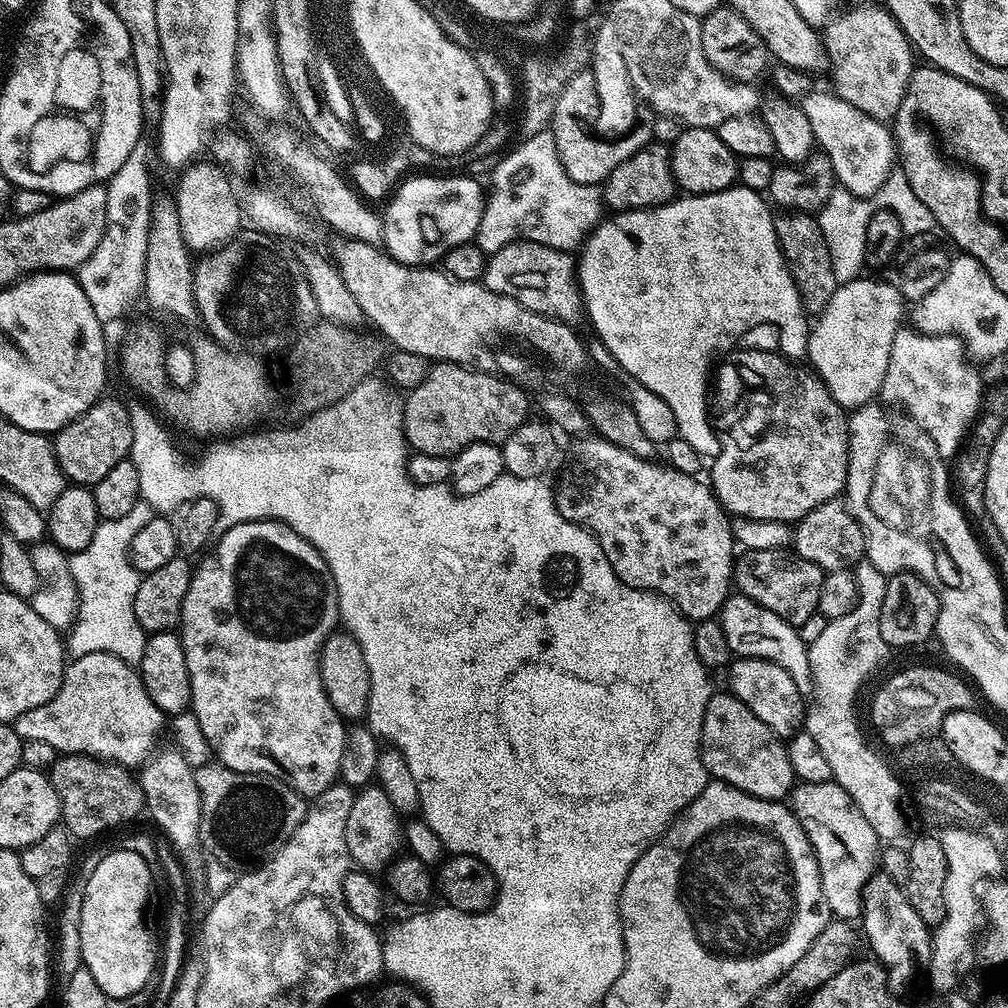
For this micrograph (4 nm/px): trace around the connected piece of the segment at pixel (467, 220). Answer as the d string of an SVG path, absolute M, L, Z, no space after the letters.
M416 174L391 193L388 209L382 212L382 244L392 259L399 264L432 266L443 261L451 248L467 244L475 237L484 213L486 192L483 187L480 189L478 181L464 175Z

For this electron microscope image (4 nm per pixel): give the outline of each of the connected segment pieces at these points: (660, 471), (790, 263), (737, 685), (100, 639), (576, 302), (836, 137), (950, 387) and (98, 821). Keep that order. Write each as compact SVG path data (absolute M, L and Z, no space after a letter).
M592 434L587 438L580 438L575 441L576 444L568 452L568 461L564 464L564 469L560 472L560 481L555 481L554 495L556 505L562 514L570 522L574 522L578 527L585 528L595 536L596 541L602 546L614 574L623 584L628 584L632 588L643 588L645 592L655 592L676 605L678 611L683 616L687 616L689 621L711 620L719 613L721 606L728 599L734 588L734 541L732 539L732 522L729 513L724 511L720 501L716 498L716 493L712 491L707 483L703 484L703 479L695 476L687 476L678 470L665 466L660 462L652 460L643 460L626 450L622 446L614 446L614 442L601 440L599 436Z
M789 211L780 215L775 217L776 237L784 255L784 263L788 266L788 273L794 278L794 286L804 303L805 313L819 314L830 302L830 298L834 297L838 271L830 262L830 250L826 246L819 219L806 212Z
M736 658L729 663L726 669L728 675L727 687L732 695L737 696L774 734L781 738L791 738L801 731L806 720L806 700L800 695L798 686L794 686L794 678L782 666L778 666L769 660L758 658Z
M140 499L123 518L101 520L94 530L94 538L90 538L90 546L69 555L70 574L74 574L80 595L76 621L66 636L66 648L73 657L105 652L133 666L142 662L146 633L138 618L134 618L134 594L138 594L142 573L132 565L130 546L134 534L138 534L153 515L150 505Z
M521 240L487 257L482 282L498 294L514 298L514 302L526 306L526 310L575 325L576 319L582 316L582 297L575 278L573 257L571 260L568 256L571 255L567 251Z
M813 90L802 100L819 151L828 156L841 189L844 187L856 196L872 196L876 191L879 193L888 181L889 174L894 171L895 164L892 163L898 160L898 145L889 125L862 114L862 110L854 110L854 106L837 96L835 91L827 91Z
M911 331L896 333L890 347L883 391L888 392L890 399L904 404L900 405L903 411L916 421L918 427L932 433L941 456L955 457L982 408L980 372L971 364L973 361L960 337Z
M57 755L50 765L50 779L60 799L62 823L73 837L96 836L107 828L116 828L145 811L139 779L123 764L102 760L99 756Z

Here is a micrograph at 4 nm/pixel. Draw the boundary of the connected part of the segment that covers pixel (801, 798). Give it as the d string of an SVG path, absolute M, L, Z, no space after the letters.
M832 780L817 784L797 783L790 793L790 807L816 856L822 894L829 913L837 920L860 920L860 894L878 868L878 837L856 809L856 803Z

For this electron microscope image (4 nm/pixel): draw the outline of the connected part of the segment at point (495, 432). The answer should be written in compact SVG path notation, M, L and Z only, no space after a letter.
M436 362L431 365L426 374L426 382L422 382L422 386L418 386L412 392L407 393L403 397L402 407L404 410L404 439L407 447L412 452L421 452L422 454L434 454L435 456L451 457L453 454L461 452L466 446L471 444L494 444L497 446L503 445L506 438L510 438L510 434L514 434L514 430L518 430L518 426L522 426L529 419L528 413L528 396L529 393L520 385L512 383L510 380L505 380L499 374L491 372L477 372L474 368L466 368L462 364L450 364L447 362Z

